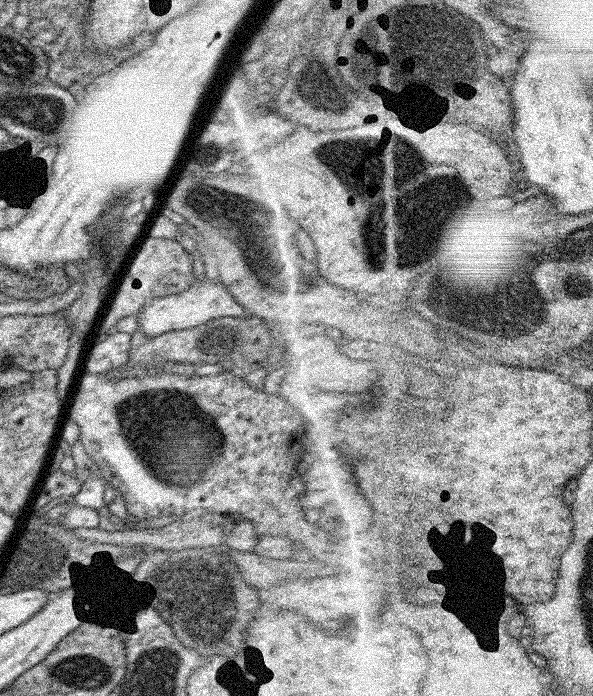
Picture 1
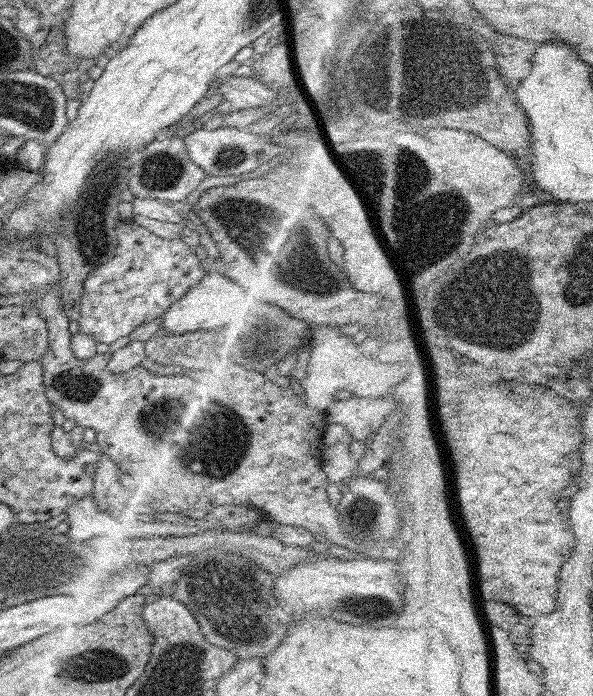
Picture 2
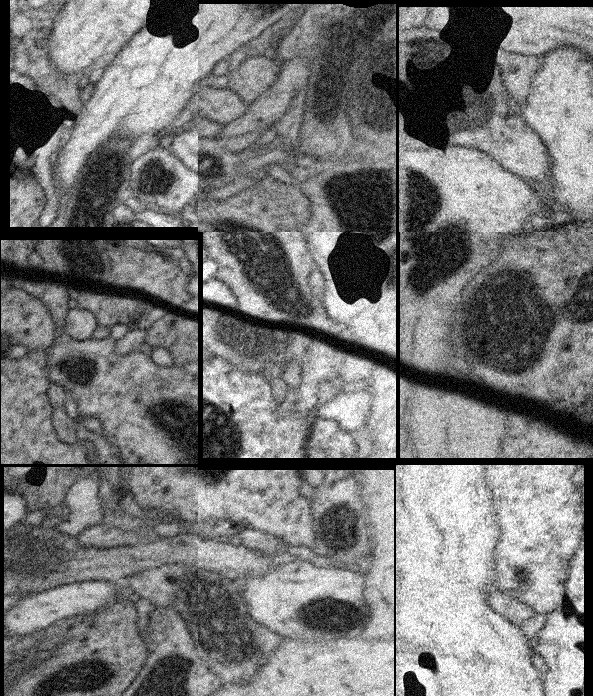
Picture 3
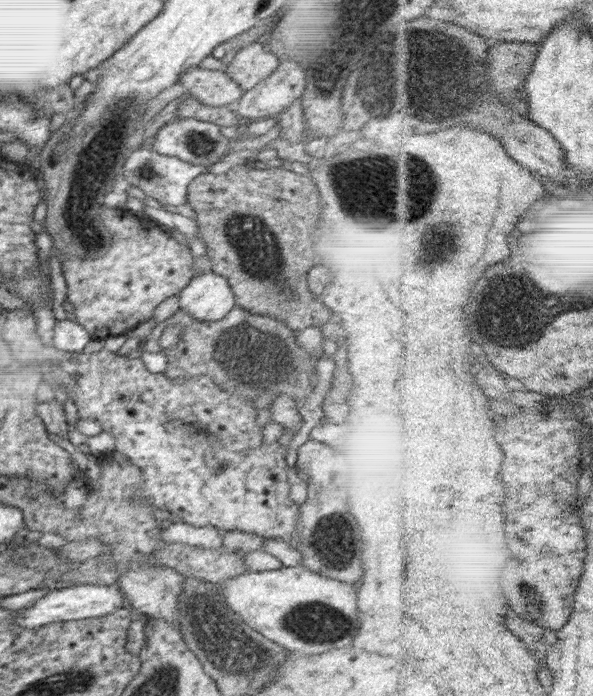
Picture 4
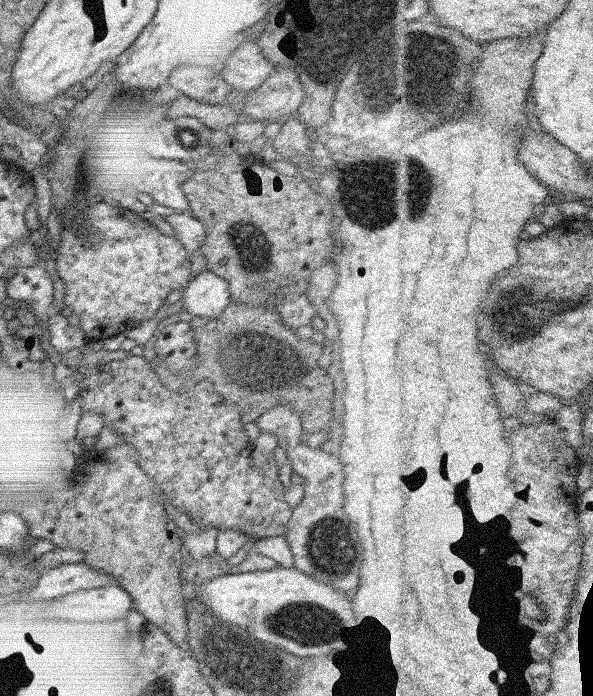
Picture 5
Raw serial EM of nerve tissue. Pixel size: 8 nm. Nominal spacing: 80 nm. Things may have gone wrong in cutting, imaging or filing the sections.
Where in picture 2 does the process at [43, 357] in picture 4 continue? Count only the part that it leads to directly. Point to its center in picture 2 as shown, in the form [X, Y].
[18, 329]

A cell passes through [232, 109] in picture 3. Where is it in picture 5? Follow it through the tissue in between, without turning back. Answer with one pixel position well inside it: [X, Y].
[200, 82]

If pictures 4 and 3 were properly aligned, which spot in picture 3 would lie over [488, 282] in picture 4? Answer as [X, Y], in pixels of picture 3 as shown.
[488, 293]

